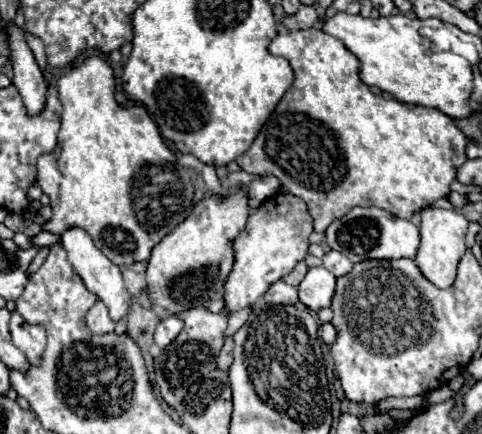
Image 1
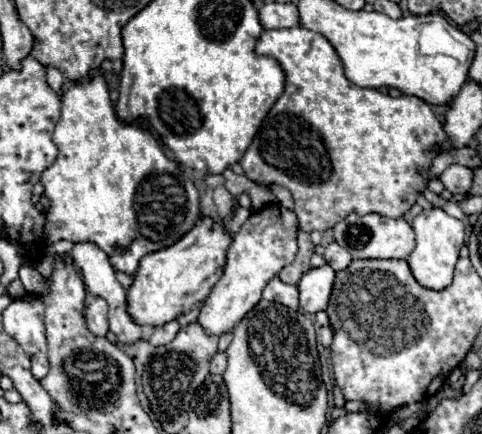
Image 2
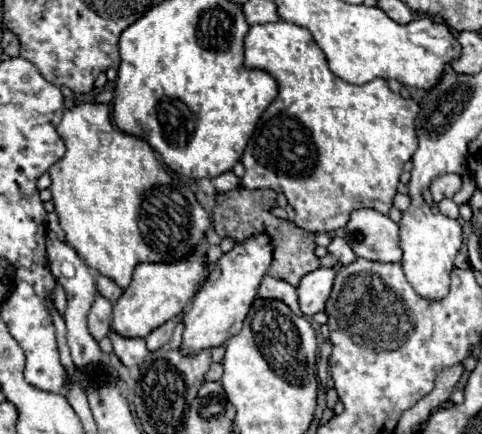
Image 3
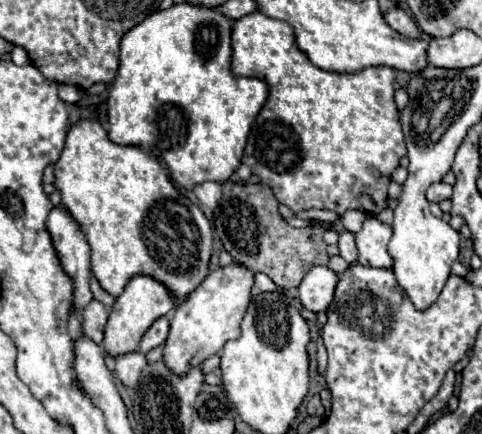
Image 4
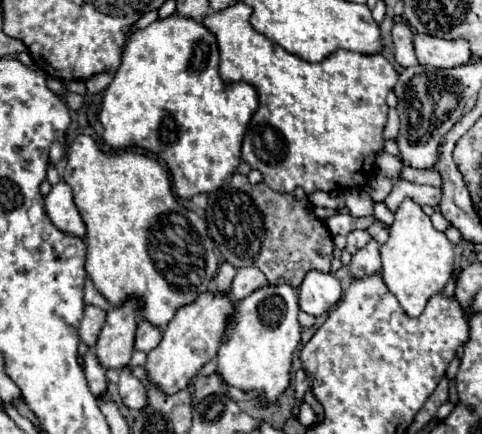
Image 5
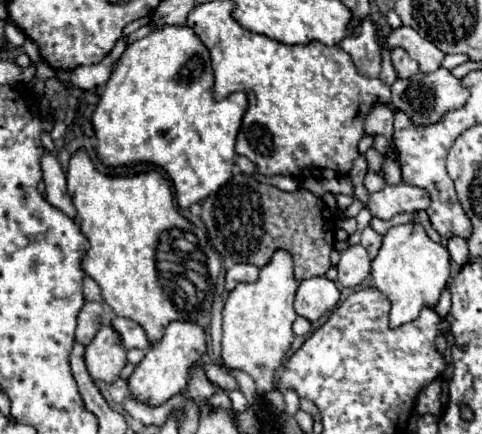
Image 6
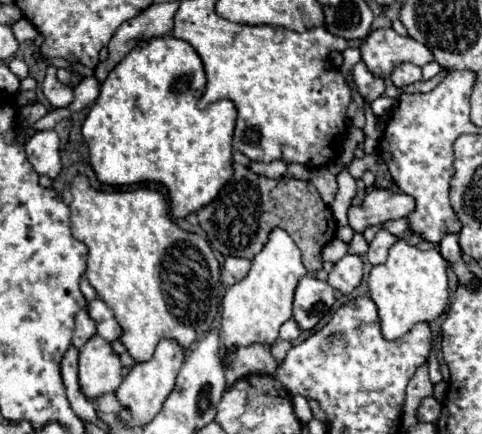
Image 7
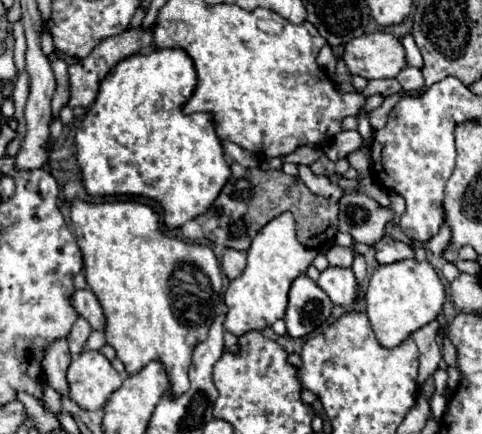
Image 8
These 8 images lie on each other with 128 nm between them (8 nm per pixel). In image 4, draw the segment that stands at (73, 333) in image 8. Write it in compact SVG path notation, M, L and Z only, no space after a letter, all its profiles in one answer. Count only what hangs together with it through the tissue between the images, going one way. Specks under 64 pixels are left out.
M92 300L88 306L82 308L82 332L96 344L102 344L104 340L104 328L108 322L108 310L98 302Z

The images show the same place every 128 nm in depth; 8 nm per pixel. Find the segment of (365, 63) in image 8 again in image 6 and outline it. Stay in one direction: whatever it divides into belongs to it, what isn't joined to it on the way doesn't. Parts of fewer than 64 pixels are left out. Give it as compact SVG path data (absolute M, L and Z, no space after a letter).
M406 26L392 30L382 42L384 42L384 48L388 50L394 50L394 48L406 50L406 54L420 64L420 72L424 74L438 70L444 58L444 52L440 52L430 40L424 40L416 30Z

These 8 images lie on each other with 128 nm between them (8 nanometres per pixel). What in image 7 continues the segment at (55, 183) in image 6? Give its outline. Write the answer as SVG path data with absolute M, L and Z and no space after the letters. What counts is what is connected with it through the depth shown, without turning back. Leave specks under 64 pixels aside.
M38 130L26 142L26 156L38 174L48 174L52 178L60 172L60 138L54 130Z

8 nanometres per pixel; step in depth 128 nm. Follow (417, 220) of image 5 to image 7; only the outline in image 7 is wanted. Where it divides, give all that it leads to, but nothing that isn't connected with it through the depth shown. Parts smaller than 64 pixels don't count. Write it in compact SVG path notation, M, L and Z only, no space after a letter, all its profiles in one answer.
M398 240L390 248L388 260L372 268L368 278L368 290L370 298L378 308L380 330L386 340L398 340L414 324L430 324L446 310L450 298L446 266L448 262L440 256L438 250L422 252L414 246L408 246L404 240Z

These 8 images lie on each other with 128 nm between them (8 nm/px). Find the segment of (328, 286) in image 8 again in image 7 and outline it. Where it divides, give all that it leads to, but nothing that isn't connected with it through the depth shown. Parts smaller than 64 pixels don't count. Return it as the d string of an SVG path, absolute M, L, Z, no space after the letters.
M346 254L340 258L332 272L328 272L328 284L340 294L350 294L362 280L362 258L358 254Z

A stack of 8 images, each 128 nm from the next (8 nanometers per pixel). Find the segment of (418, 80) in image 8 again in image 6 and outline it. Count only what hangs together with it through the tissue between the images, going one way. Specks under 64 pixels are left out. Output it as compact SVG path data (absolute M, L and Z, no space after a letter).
M396 48L396 52L392 52L392 66L394 66L398 78L410 78L418 72L416 60L412 60L406 52L400 52L400 48Z

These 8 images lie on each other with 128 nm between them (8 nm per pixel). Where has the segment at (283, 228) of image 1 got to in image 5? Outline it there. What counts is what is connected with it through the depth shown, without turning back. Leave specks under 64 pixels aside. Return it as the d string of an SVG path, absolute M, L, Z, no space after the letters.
M210 292L200 296L196 304L188 304L180 308L170 320L170 324L166 326L166 330L162 332L162 342L148 352L144 364L148 382L152 386L158 386L168 396L176 394L178 390L184 390L190 384L190 380L198 374L198 370L216 356L232 308L234 304L228 296L216 296Z

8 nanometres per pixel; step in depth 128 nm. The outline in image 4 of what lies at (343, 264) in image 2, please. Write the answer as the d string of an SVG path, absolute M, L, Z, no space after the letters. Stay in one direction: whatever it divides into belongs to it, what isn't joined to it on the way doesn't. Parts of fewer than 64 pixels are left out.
M340 232L340 242L338 242L338 248L340 248L340 256L348 262L348 264L354 264L356 258L358 258L358 252L356 252L356 236L354 232Z

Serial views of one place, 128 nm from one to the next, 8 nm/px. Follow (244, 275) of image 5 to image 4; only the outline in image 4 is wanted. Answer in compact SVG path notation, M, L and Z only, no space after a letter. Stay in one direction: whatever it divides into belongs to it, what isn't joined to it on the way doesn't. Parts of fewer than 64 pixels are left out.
M256 272L254 274L254 286L252 286L252 294L260 294L260 292L276 292L280 288L276 288L276 284L272 284L272 280L262 274L262 272Z

